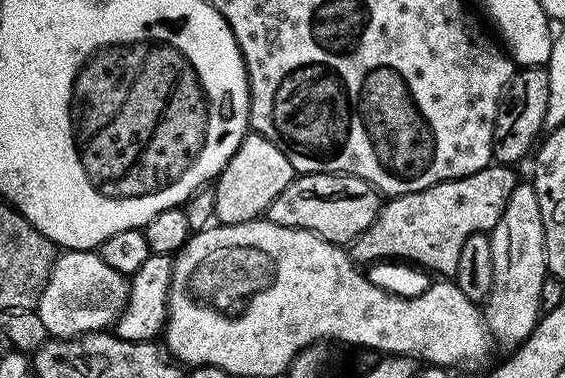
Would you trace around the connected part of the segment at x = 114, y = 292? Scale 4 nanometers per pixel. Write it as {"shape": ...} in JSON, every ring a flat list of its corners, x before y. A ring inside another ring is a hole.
{"shape":[[97,250,72,251,59,254,44,293,37,305,40,321,44,321,47,336,55,339,77,339,93,331,105,331,118,322,130,296,130,279,116,273,103,261]]}

